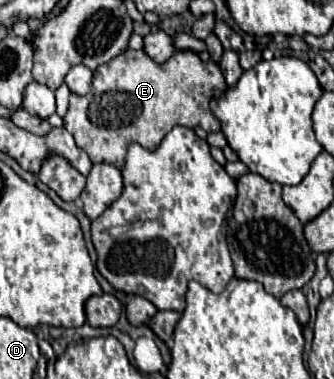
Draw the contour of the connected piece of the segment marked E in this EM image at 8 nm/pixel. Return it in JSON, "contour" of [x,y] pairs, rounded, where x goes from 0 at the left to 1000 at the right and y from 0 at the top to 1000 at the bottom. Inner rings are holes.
{"contour":[[[377,132],[371,142],[347,148],[335,164],[293,174],[281,190],[275,237],[257,253],[210,253],[210,285],[192,306],[192,338],[222,359],[228,380],[269,412],[275,433],[335,433],[347,443],[371,438],[377,396],[389,380],[419,380],[443,396],[461,396],[485,364],[521,332],[557,338],[611,338],[629,348],[659,348],[659,317],[629,290],[629,264],[653,259],[677,237],[671,201],[653,169],[605,164],[587,137],[575,132],[533,132],[503,164],[467,169],[455,153],[437,148],[431,132]]]}

